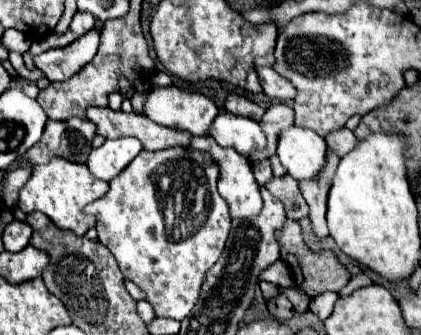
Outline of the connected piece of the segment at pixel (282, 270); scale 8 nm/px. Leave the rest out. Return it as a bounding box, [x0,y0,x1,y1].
[260,260,294,286]

